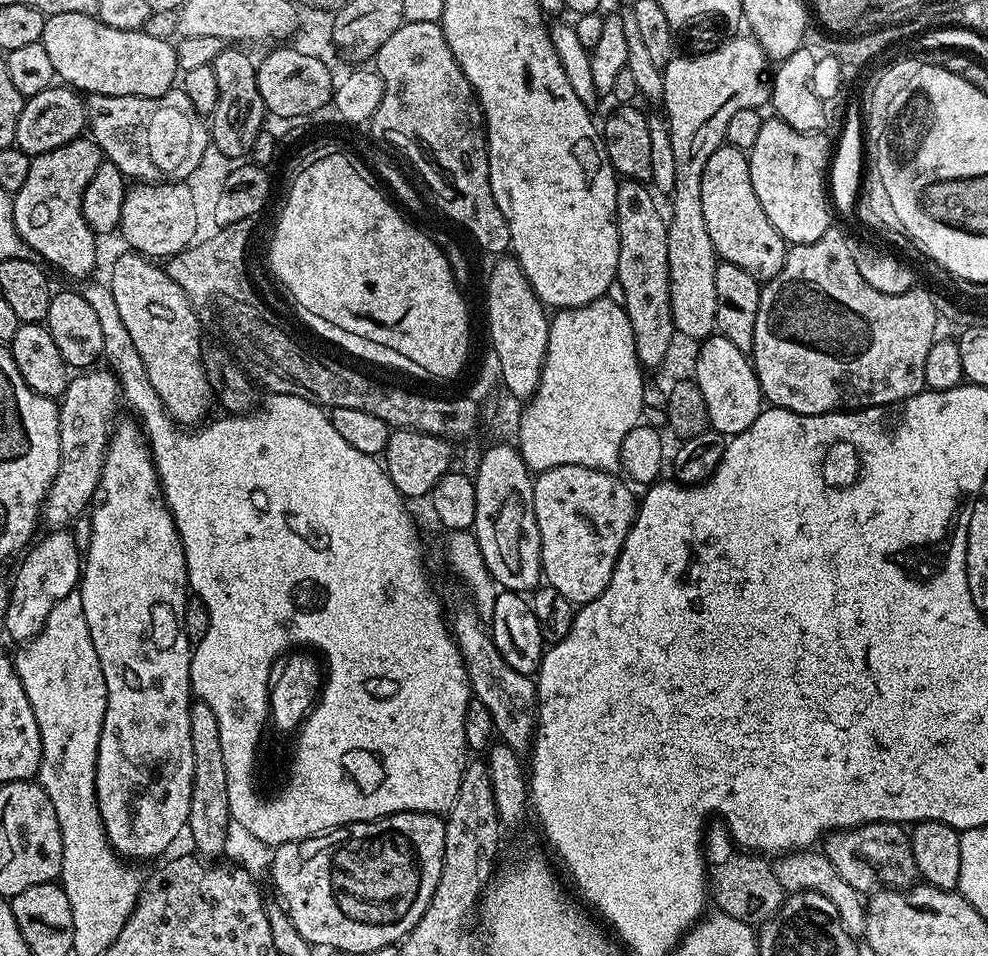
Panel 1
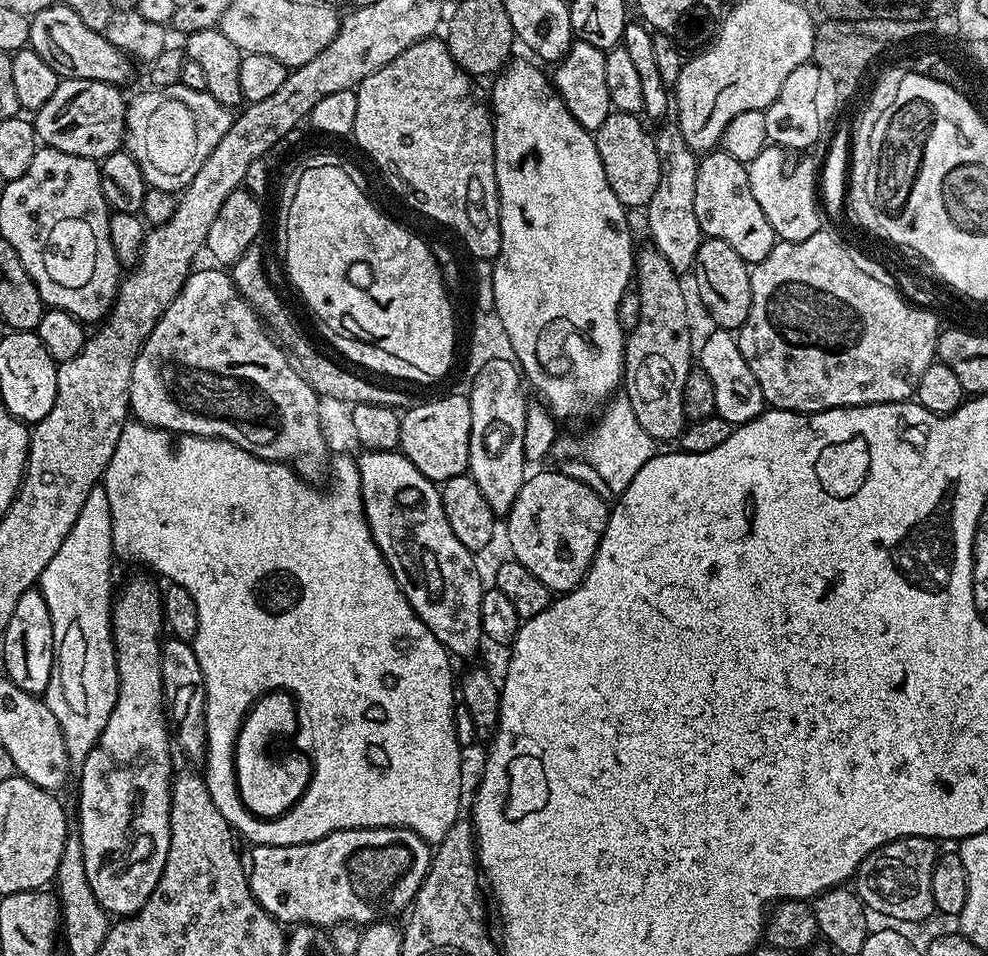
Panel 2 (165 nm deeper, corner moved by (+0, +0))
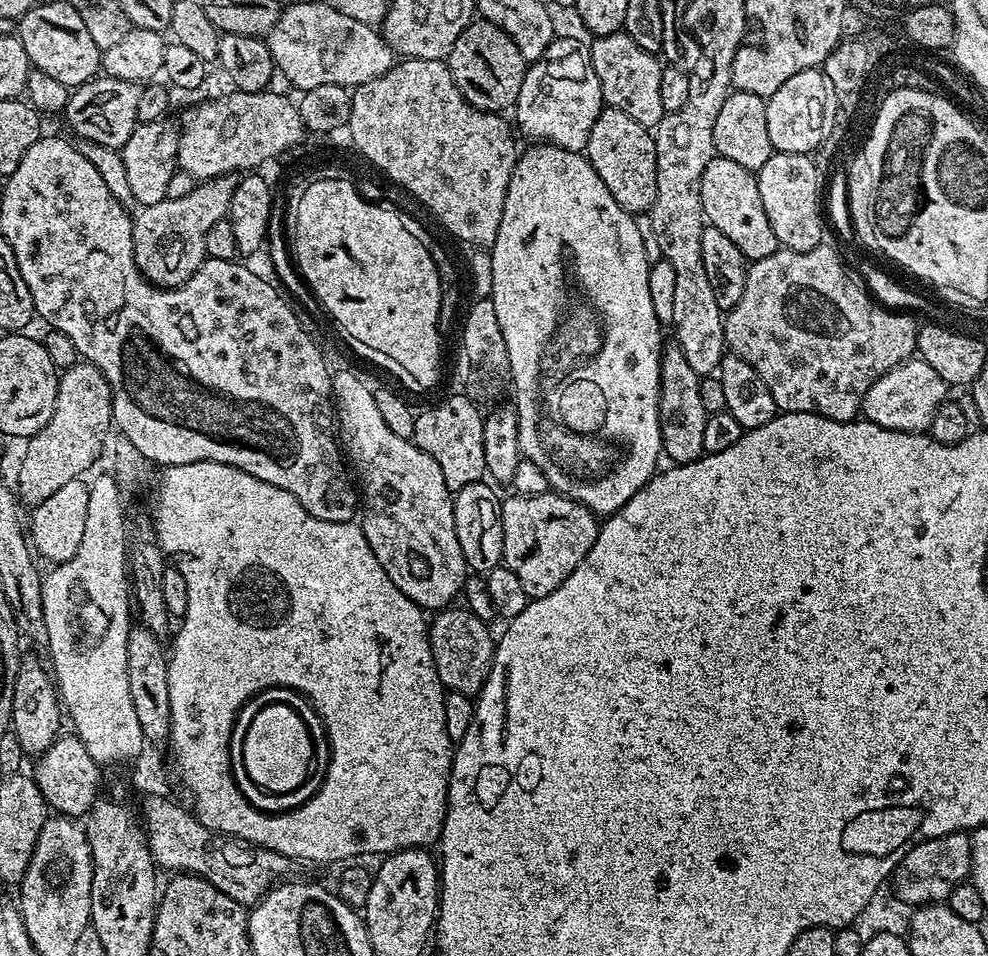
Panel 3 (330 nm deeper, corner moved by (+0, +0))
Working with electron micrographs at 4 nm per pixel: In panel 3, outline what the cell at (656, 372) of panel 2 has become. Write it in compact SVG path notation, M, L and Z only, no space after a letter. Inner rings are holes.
M674 342L663 345L660 354L660 433L662 434L662 452L668 456L673 465L689 464L705 455L702 442L706 439L706 418L708 417L709 405L704 405L704 392L700 389L702 378L686 362L686 354Z

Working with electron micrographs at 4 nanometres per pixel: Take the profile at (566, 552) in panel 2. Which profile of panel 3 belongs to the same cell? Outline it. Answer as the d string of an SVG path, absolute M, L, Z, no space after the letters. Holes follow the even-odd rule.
M546 491L537 496L512 494L500 506L504 535L503 567L518 574L522 590L537 600L562 586L562 582L586 558L594 546L598 531L598 516L586 505L558 492Z

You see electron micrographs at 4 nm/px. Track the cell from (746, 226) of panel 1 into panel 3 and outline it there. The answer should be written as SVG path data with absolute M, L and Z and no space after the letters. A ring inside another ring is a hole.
M713 155L706 170L702 170L700 183L705 221L711 227L722 230L722 234L726 234L726 238L742 250L745 260L749 262L766 258L781 247L780 239L770 226L770 218L766 218L756 177L757 173L746 170L746 166L738 166L738 162L730 162L730 158Z

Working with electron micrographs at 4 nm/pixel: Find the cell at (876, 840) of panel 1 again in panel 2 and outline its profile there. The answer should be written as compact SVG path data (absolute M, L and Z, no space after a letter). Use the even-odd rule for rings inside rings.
M904 836L874 850L860 863L854 877L854 891L869 913L889 916L904 924L916 924L934 916L930 882L934 874L938 844L927 836Z

